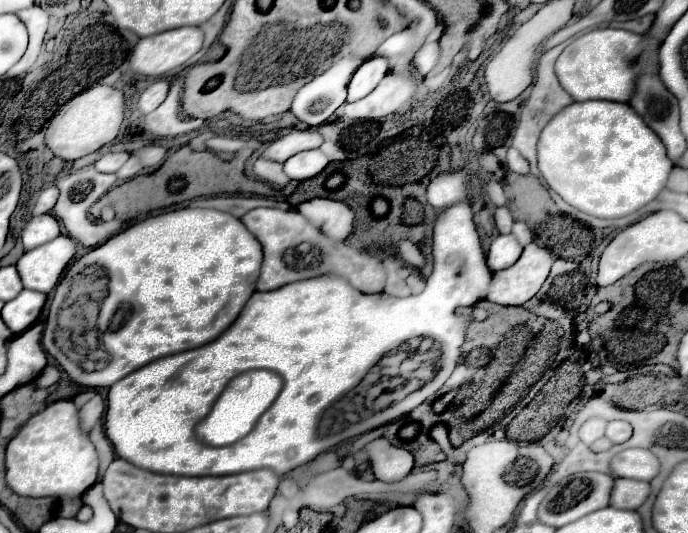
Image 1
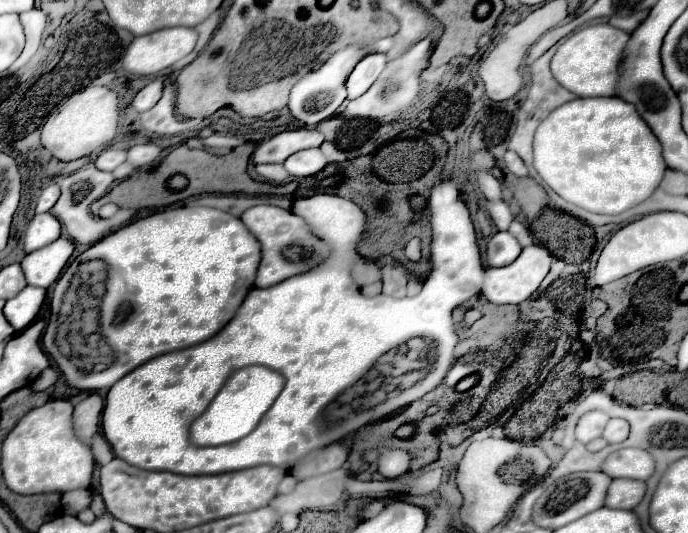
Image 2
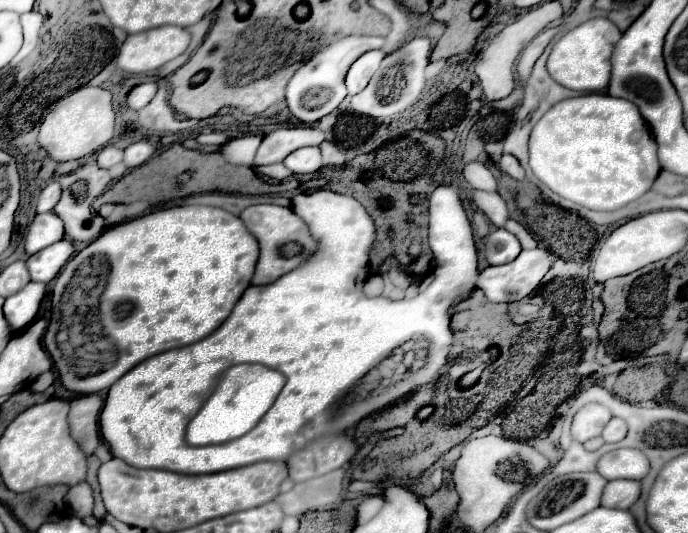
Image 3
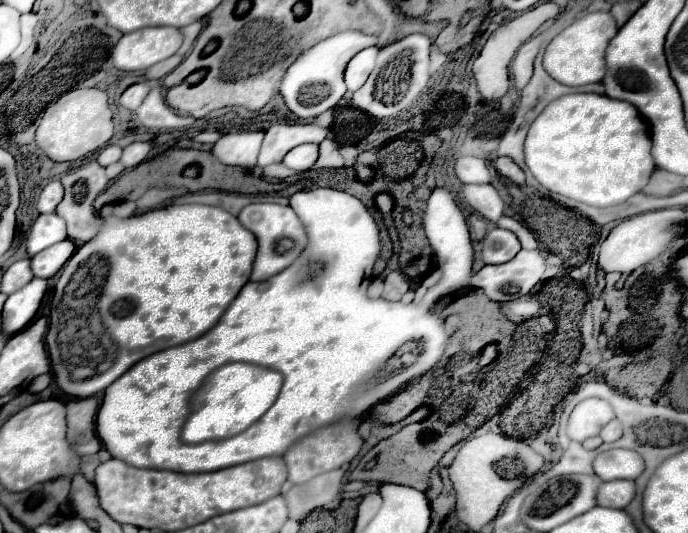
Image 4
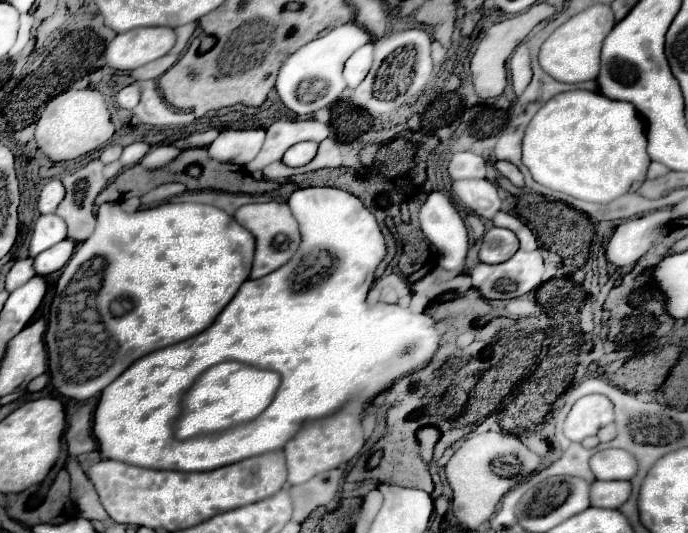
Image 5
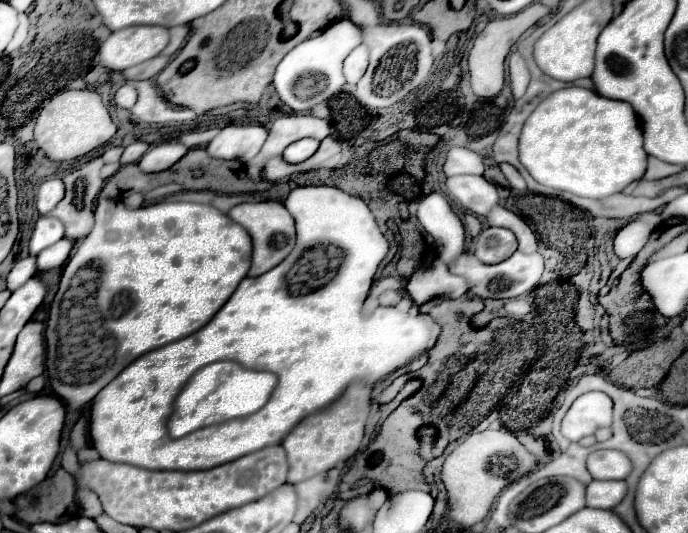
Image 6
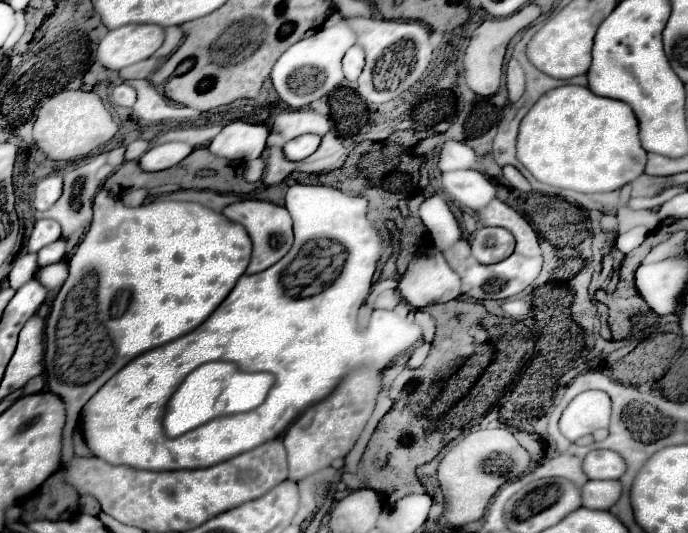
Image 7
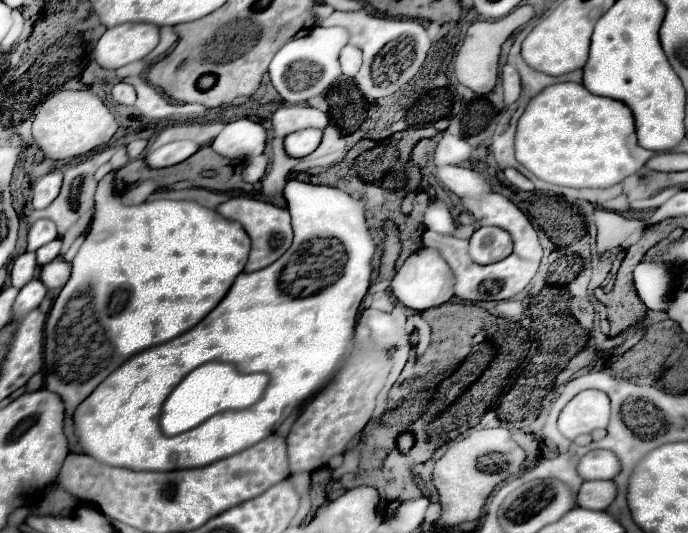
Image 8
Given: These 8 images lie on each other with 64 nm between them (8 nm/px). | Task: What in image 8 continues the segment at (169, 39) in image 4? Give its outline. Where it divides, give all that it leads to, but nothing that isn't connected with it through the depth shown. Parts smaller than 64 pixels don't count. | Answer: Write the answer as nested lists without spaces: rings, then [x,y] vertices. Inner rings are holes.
[[[120,24],[108,28],[92,52],[102,68],[116,70],[130,62],[142,60],[158,44],[158,26],[154,24]]]

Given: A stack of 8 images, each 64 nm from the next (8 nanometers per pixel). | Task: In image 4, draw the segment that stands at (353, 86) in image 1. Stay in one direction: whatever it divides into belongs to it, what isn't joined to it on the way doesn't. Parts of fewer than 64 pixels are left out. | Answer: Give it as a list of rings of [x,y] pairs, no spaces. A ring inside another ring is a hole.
[[[370,46],[370,48],[364,48],[360,54],[356,54],[348,66],[346,66],[346,86],[350,92],[356,92],[356,88],[362,86],[362,82],[370,76],[374,64],[376,64],[376,52],[378,48],[376,46]]]

